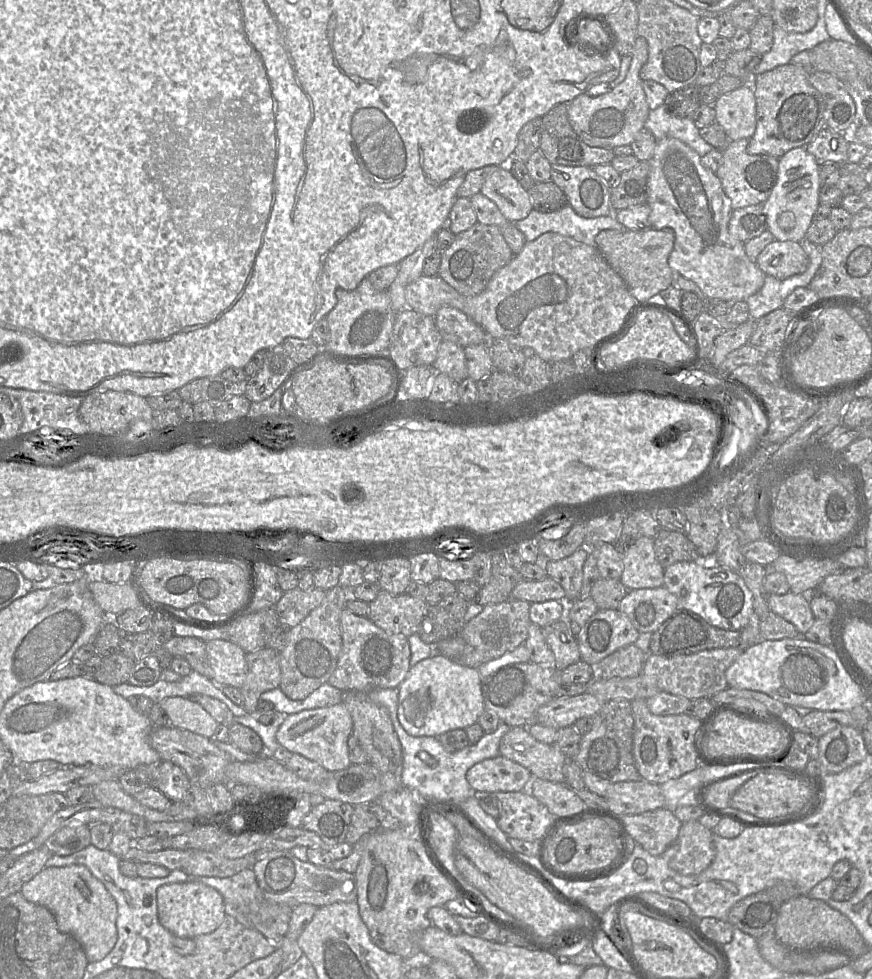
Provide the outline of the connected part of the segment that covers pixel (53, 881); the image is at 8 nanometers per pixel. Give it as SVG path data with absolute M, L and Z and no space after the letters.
M83 865L64 867L44 867L20 889L20 893L29 902L48 908L55 916L61 932L74 937L84 949L89 963L105 958L117 941L117 904L106 887Z

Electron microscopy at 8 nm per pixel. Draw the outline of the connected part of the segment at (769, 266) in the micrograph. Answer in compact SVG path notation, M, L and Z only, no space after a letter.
M773 240L759 253L755 263L765 275L786 279L805 272L809 257L799 242Z

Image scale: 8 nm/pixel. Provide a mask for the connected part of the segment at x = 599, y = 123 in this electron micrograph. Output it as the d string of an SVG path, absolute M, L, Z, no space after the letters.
M637 36L631 55L631 63L625 79L609 92L596 97L581 94L568 103L568 120L579 138L589 146L613 149L630 145L641 131L650 111L642 87L640 69L648 58L648 44Z

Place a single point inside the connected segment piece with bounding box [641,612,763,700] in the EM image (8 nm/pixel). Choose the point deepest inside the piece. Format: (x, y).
(700, 675)

